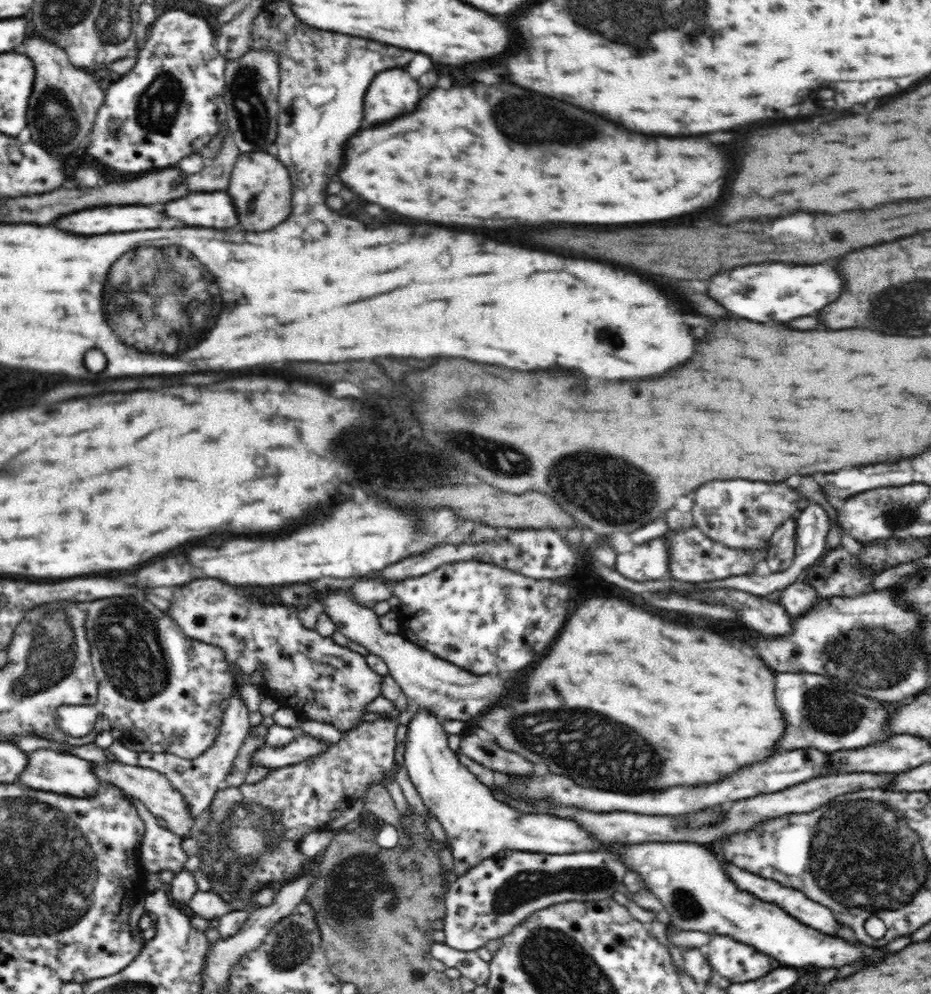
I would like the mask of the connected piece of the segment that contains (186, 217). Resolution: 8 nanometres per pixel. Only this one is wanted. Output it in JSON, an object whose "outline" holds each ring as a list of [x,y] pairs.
{"outline":[[[198,192],[186,198],[168,202],[166,216],[182,220],[188,226],[204,228],[234,228],[238,224],[232,198],[224,192]]]}

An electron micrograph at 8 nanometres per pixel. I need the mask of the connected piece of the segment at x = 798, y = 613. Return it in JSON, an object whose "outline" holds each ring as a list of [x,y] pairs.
{"outline":[[[796,581],[780,590],[780,603],[791,618],[804,617],[811,612],[817,606],[819,598],[816,589],[806,582]]]}

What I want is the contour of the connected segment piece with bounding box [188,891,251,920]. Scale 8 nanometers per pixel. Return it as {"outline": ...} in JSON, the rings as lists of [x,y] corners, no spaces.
{"outline":[[[212,891],[195,893],[188,902],[189,907],[196,914],[208,920],[219,918],[222,914],[234,912],[238,910],[246,910],[250,907],[250,903],[246,901],[223,901],[218,895]]]}

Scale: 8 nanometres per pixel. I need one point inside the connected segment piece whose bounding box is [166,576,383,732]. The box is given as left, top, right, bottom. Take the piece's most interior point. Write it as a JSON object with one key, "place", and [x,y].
{"place":[321,681]}

